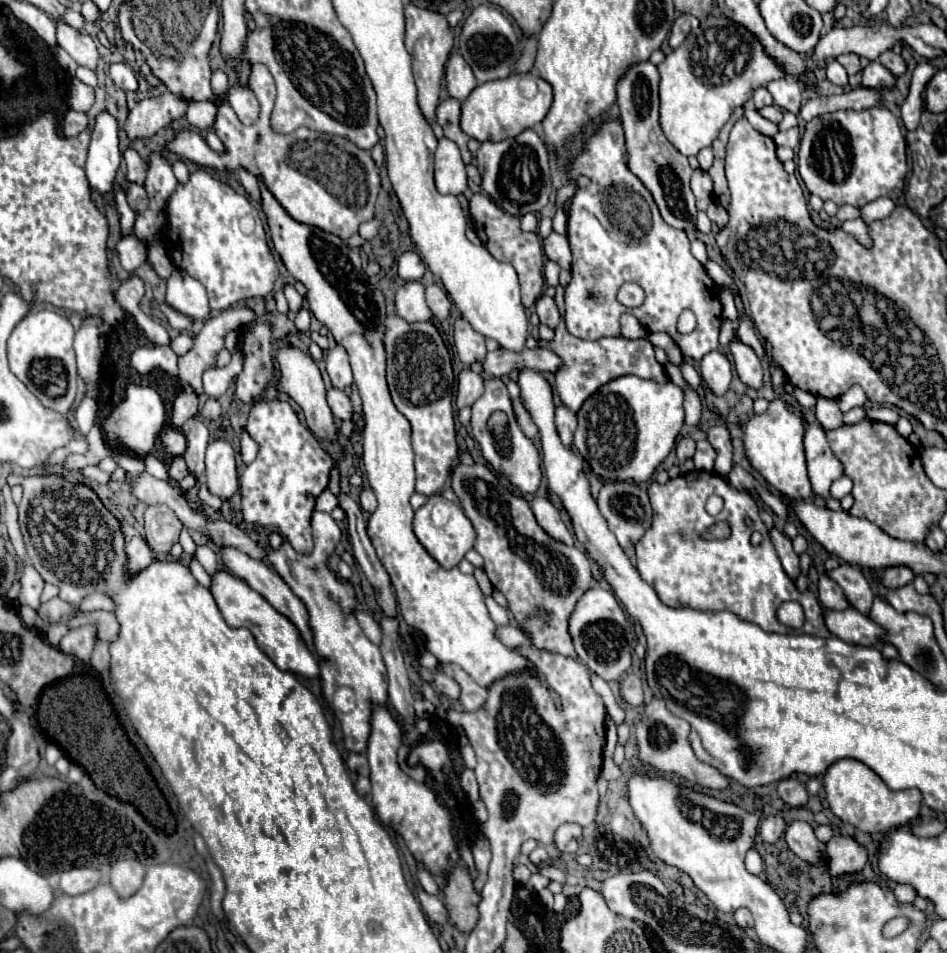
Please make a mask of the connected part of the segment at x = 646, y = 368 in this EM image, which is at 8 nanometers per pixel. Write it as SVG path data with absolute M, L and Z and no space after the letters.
M560 321L555 338L551 342L539 342L539 346L549 348L557 352L563 360L563 368L555 372L555 382L557 382L557 392L561 402L577 412L581 404L603 384L607 384L613 378L619 378L623 374L635 374L639 378L649 378L655 382L665 382L667 374L663 366L655 360L653 346L645 338L639 340L627 340L623 336L619 338L601 338L601 340L581 340L577 336L571 336L567 332L565 321Z

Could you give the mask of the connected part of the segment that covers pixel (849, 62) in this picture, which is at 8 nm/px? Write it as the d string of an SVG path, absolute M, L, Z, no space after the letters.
M843 54L843 56L839 56L839 58L837 58L837 62L847 70L847 74L849 74L849 76L853 76L853 74L861 72L861 62L859 62L859 58L857 58L857 56L853 56L853 54Z

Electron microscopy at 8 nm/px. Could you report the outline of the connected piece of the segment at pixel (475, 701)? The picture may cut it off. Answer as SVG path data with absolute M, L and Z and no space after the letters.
M441 664L441 670L443 670L447 676L451 676L453 680L457 680L457 684L461 684L459 704L461 704L465 710L473 712L473 710L477 710L477 708L481 708L481 706L485 704L487 690L481 688L477 682L473 682L473 678L471 678L465 670L457 668L457 664Z

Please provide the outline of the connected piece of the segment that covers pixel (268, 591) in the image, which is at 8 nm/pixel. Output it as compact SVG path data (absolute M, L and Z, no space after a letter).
M221 546L221 554L223 554L223 564L225 564L225 568L227 568L233 576L245 580L245 582L247 582L255 592L259 592L277 612L281 612L283 616L287 616L287 618L299 628L299 632L301 632L303 640L307 642L307 646L313 650L313 636L311 636L311 628L309 628L309 622L307 622L307 610L305 610L305 606L301 604L301 600L297 600L297 596L293 596L293 592L291 592L289 586L281 580L281 576L277 576L277 572L273 572L273 570L271 570L267 564L263 564L261 560L255 560L255 558L247 556L245 552L233 548L233 546Z

